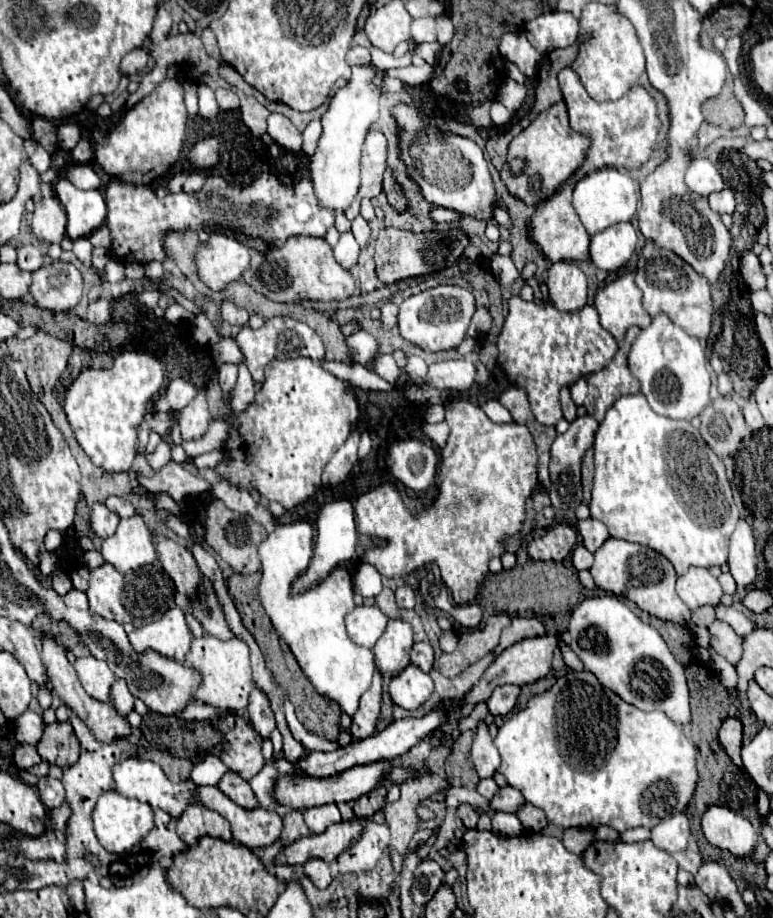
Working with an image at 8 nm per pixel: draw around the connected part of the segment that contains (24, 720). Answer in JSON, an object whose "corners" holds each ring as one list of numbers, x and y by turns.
{"corners":[[26,711,16,719,16,739,22,745,26,745,26,743,36,745,42,737,42,731,44,731,44,721,34,711]]}

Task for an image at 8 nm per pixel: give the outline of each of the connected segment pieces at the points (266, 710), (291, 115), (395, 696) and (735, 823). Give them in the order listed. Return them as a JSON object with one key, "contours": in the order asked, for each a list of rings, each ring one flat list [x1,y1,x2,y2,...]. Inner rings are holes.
{"contours":[[[254,687,254,691,250,693,248,711,250,711,250,723,256,729,256,733,262,739,268,739,270,733,276,729,276,721,274,721,274,713,270,709,266,695,258,687]],[[270,103,270,107,272,107,272,111,286,115,300,131,302,131,312,119,322,117,322,111,324,111,324,107,320,107,320,109,314,109,314,111,308,111,308,113,300,113,300,111,294,111,292,107,288,107,288,105,284,105,284,103]],[[410,663,406,669,402,669,402,673,390,677,388,691,396,705,412,711,418,709,432,695,434,683,428,673]],[[708,807,702,817,702,831,712,845,728,849,736,857,746,857,756,845,756,831,750,821,728,807]]]}

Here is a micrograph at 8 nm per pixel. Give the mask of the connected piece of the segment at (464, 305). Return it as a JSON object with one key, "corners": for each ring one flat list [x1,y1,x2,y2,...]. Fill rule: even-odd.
{"corners":[[458,285,434,287,434,289,408,297,400,305,400,313,398,313,400,335,406,341,426,351,448,351,448,349,458,347,466,339,466,331,468,331,474,311,476,311,474,295,468,289,458,287]]}

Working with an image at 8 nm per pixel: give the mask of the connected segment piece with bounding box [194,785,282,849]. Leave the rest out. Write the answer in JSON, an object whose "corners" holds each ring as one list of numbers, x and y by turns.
{"corners":[[210,785,196,787,194,793,200,805,218,811,222,817,228,819,234,841,254,849,254,847,272,845,276,839,280,839,282,817,278,817,276,813,268,813,262,807,244,809,236,805,232,799,228,799,218,787]]}

